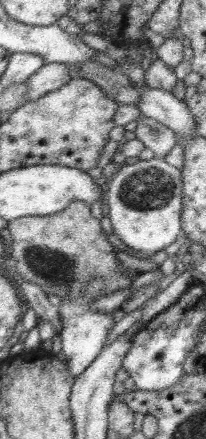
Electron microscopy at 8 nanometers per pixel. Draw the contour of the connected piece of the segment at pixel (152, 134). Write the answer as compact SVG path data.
M143 117L134 133L145 148L151 149L156 157L165 157L178 144L171 129L163 127L157 120Z

